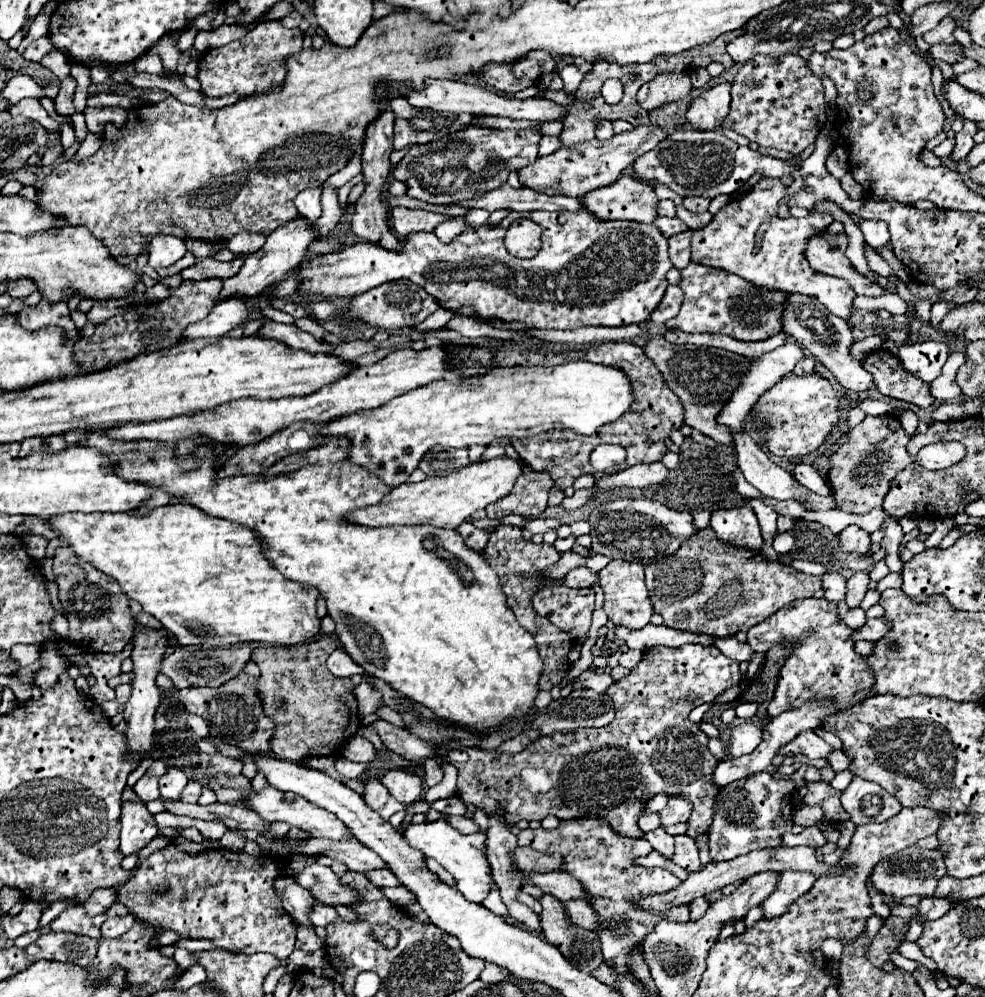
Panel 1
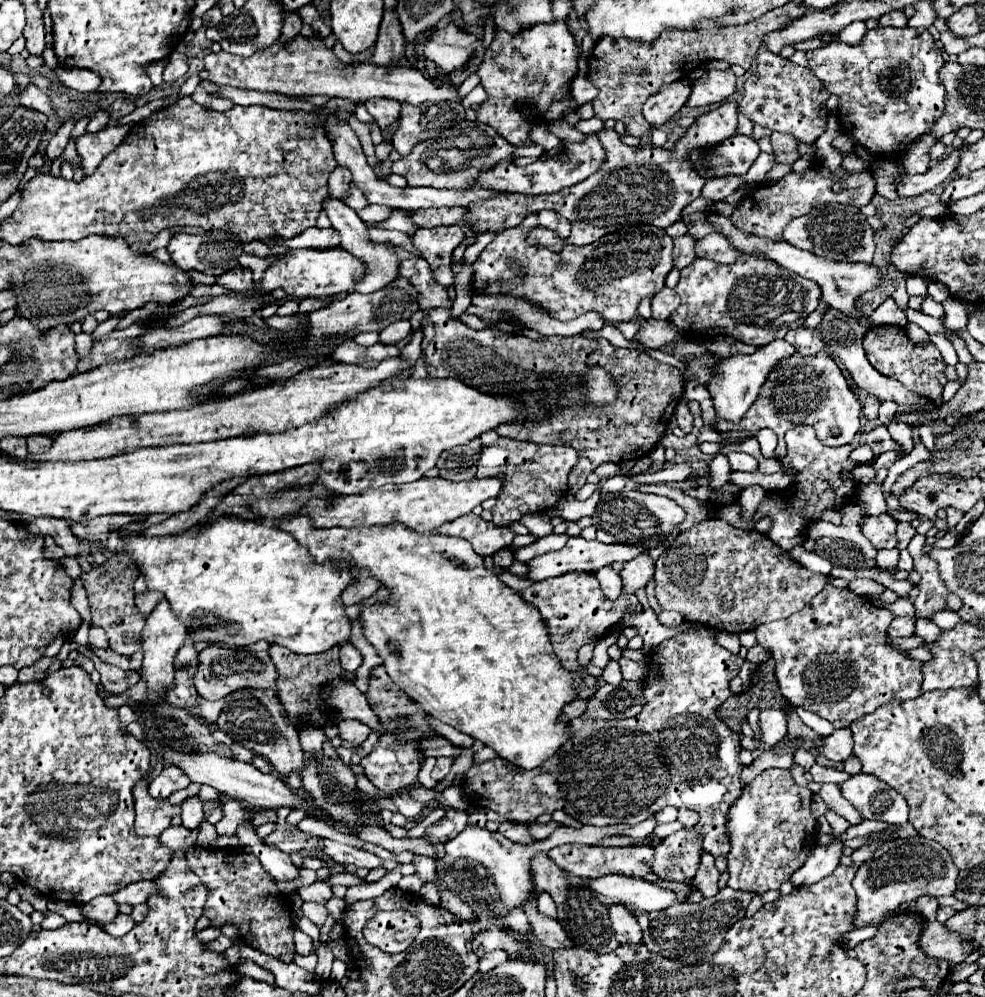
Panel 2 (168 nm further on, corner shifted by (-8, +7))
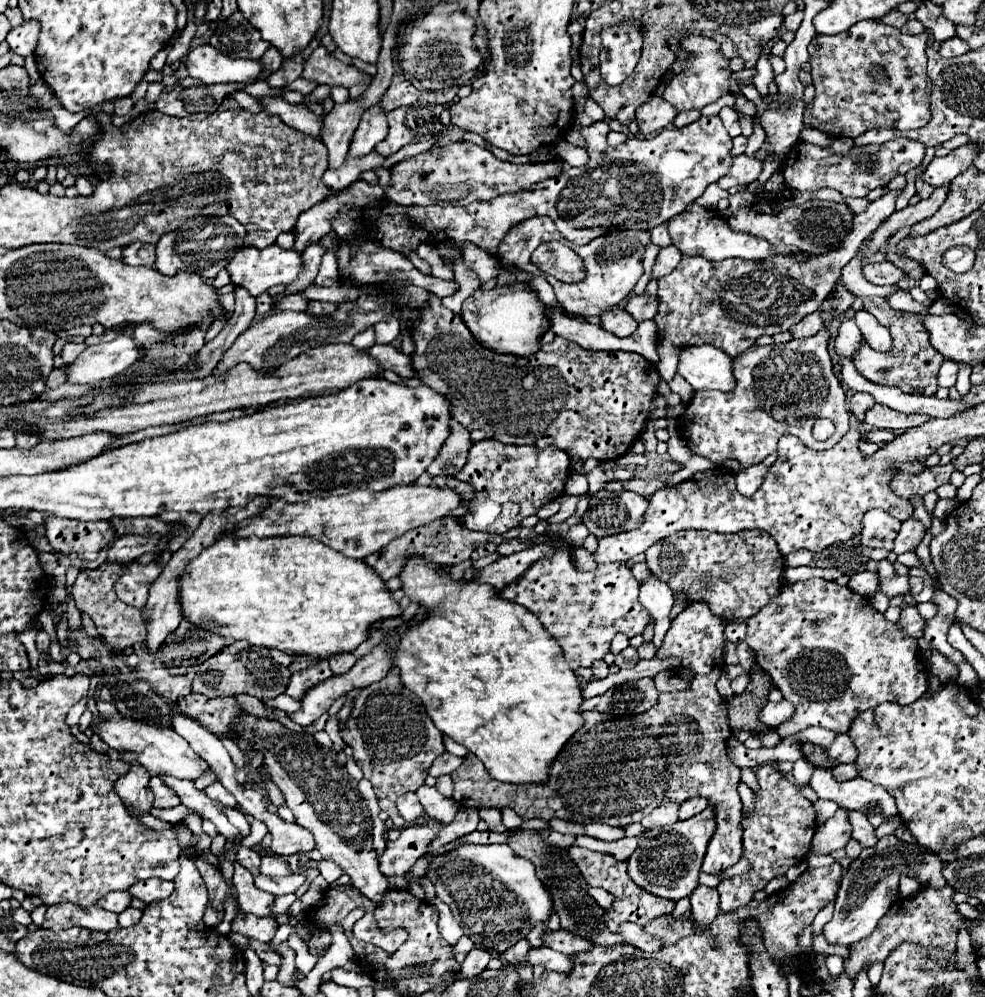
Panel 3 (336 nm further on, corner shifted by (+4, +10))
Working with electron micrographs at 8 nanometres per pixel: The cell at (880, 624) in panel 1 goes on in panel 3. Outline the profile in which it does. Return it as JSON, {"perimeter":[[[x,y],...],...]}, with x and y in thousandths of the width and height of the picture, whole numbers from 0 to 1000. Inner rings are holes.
{"perimeter":[[[919,608],[915,612],[915,618],[911,622],[911,628],[915,634],[919,634],[921,638],[927,640],[935,640],[935,618],[929,612],[929,608]]]}

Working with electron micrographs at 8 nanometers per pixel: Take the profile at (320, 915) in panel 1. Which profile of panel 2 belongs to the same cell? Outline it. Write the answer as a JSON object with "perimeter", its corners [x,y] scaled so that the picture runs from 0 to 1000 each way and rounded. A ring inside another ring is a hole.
{"perimeter":[[[320,884],[318,888],[306,890],[302,896],[308,904],[320,904],[320,906],[326,906],[326,908],[330,908],[338,898],[336,890],[332,886],[326,886],[326,884]]]}

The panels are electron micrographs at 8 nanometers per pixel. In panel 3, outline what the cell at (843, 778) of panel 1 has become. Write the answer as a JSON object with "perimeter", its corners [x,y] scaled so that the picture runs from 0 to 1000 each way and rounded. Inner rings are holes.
{"perimeter":[[[817,760],[809,762],[807,768],[805,768],[805,780],[807,780],[807,784],[809,786],[819,786],[823,782],[823,778],[825,778],[825,772],[827,772],[825,766],[821,766]]]}

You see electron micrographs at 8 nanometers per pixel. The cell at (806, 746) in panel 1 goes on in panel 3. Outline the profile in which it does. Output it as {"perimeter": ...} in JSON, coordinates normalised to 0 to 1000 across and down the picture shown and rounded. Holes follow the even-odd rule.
{"perimeter":[[[850,736],[844,748],[840,750],[840,756],[850,764],[868,764],[870,760],[870,752],[860,736]]]}

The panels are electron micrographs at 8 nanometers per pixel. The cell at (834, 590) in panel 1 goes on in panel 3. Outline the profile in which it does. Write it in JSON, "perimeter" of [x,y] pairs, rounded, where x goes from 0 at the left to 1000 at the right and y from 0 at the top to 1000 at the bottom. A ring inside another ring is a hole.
{"perimeter":[[[872,574],[868,578],[864,578],[862,582],[862,592],[874,596],[876,600],[886,600],[888,592],[890,592],[890,584],[892,584],[892,578],[888,574]]]}

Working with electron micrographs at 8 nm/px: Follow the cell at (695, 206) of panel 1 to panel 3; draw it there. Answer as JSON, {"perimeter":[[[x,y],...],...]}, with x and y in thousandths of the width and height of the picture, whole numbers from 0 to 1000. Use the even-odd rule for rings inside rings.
{"perimeter":[[[752,154],[748,158],[744,158],[740,173],[728,181],[728,187],[734,191],[740,191],[750,185],[760,185],[760,183],[769,181],[769,177],[773,175],[773,169],[775,169],[775,164],[769,162],[769,158],[758,158],[756,154]]]}

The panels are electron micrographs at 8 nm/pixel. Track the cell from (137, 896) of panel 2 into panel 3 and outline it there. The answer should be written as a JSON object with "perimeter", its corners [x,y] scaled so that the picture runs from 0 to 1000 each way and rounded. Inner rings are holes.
{"perimeter":[[[153,881],[153,883],[147,883],[147,885],[137,885],[129,895],[135,897],[135,901],[141,901],[147,907],[151,907],[151,905],[170,901],[176,895],[176,885]]]}

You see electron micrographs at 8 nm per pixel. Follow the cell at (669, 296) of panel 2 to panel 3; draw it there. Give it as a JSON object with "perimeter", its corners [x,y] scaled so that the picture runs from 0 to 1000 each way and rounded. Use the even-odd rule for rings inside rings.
{"perimeter":[[[649,295],[649,297],[643,297],[635,311],[647,321],[647,323],[653,323],[653,321],[661,321],[665,315],[667,315],[667,309],[669,309],[671,301],[669,297],[663,297],[663,295]]]}

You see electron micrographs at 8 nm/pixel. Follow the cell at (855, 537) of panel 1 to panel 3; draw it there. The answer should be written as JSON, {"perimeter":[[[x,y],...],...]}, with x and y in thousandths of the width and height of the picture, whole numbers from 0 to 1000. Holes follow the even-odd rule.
{"perimeter":[[[882,512],[874,522],[874,546],[880,550],[907,552],[907,542],[915,530],[915,524],[896,512]]]}

